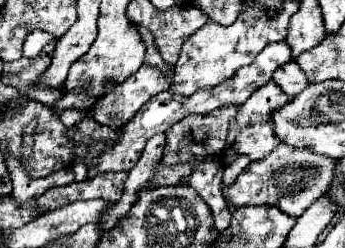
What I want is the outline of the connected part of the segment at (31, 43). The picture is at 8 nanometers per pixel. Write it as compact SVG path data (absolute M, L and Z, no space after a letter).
M32 31L26 37L26 43L24 43L24 55L26 57L36 57L46 43L56 43L56 39L50 33L44 33L44 31Z

